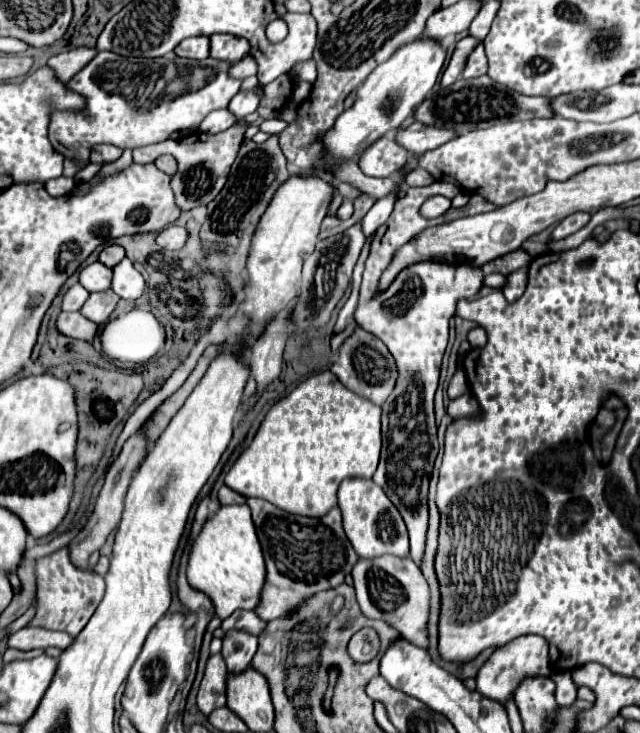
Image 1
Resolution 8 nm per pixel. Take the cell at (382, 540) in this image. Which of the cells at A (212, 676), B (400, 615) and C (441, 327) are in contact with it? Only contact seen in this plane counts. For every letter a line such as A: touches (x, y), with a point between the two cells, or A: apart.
A: apart
B: touches (384, 554)
C: touches (397, 509)

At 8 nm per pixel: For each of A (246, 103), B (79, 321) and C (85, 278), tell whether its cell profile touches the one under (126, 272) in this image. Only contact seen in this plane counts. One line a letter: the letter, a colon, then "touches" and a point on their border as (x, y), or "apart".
A: apart
B: apart
C: touches (111, 278)

